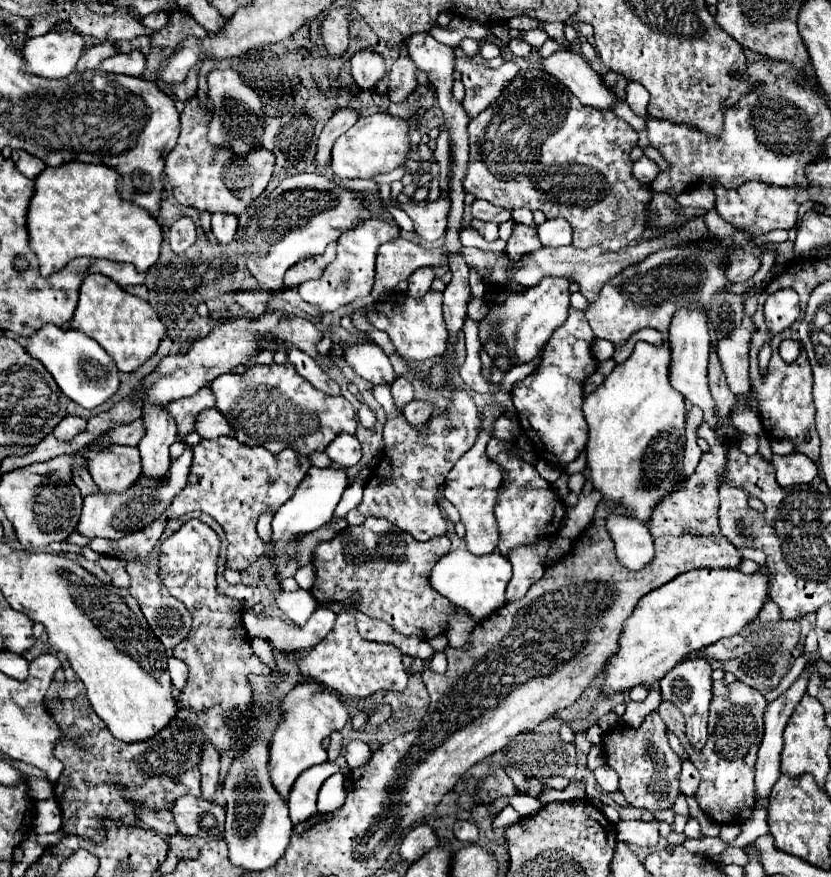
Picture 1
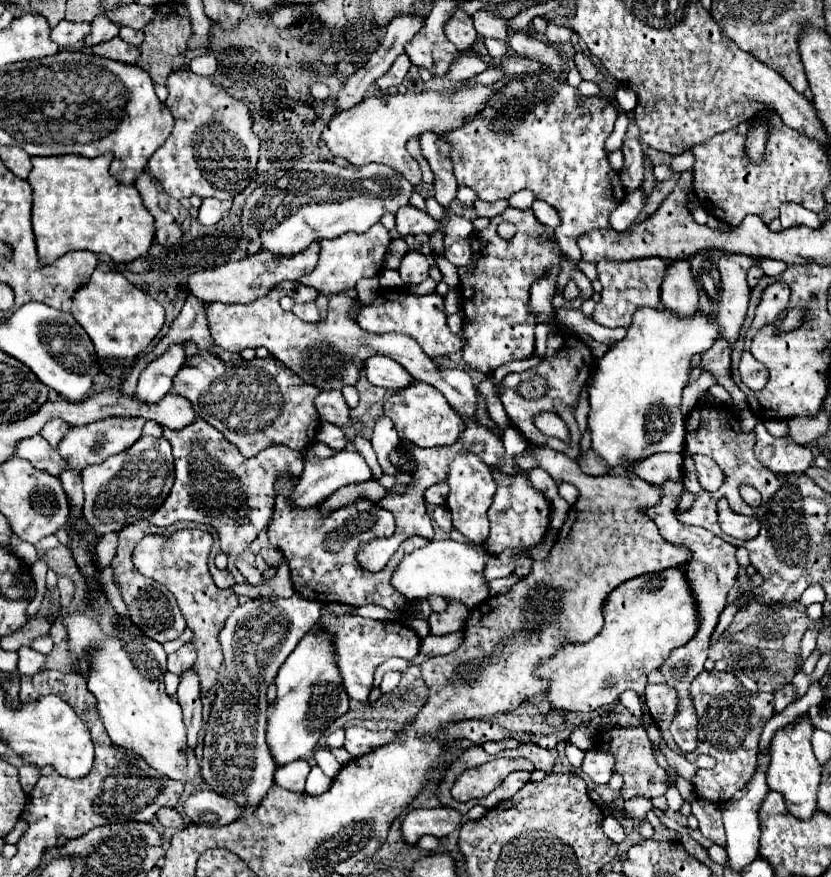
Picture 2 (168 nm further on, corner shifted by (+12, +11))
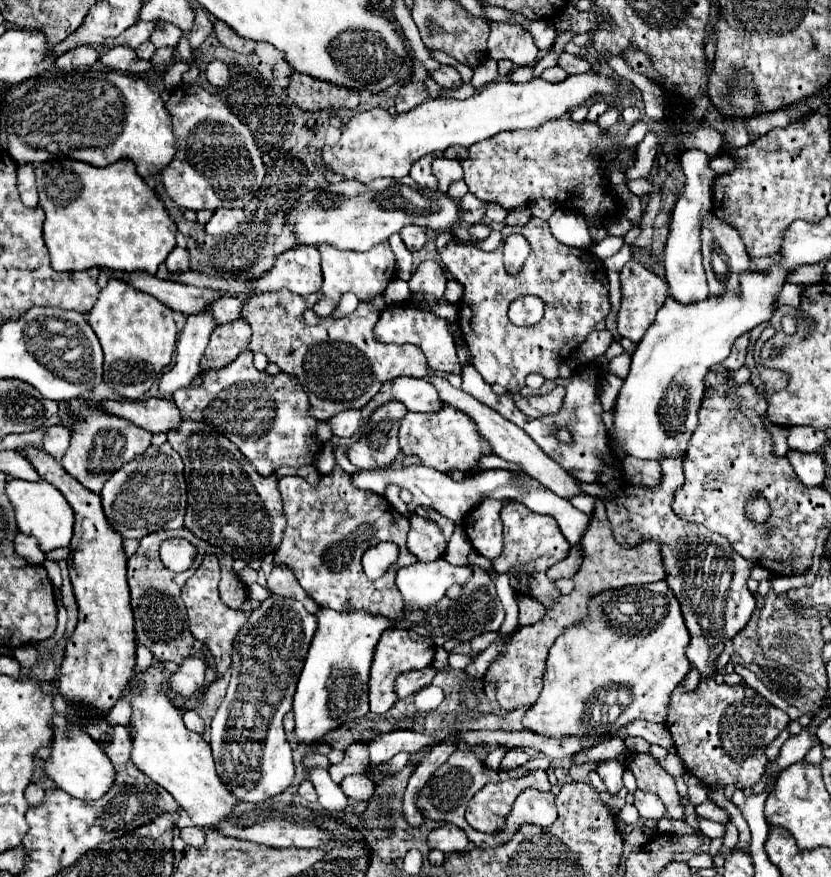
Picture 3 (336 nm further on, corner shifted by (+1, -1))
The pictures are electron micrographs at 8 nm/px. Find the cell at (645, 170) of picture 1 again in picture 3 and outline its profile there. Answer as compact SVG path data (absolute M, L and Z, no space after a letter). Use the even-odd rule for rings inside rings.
M647 132L647 136L643 138L643 142L637 146L637 160L635 166L631 166L625 172L625 180L633 180L633 178L645 178L657 158L657 146L659 146L659 136L655 132Z

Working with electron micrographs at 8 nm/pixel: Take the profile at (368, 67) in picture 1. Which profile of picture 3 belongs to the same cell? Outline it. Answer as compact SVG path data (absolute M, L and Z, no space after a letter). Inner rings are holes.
M293 72L289 76L287 96L303 112L319 112L319 110L327 110L327 108L355 110L359 106L357 92L339 88L339 86L331 86L329 82L319 82L315 78L307 78L297 72Z

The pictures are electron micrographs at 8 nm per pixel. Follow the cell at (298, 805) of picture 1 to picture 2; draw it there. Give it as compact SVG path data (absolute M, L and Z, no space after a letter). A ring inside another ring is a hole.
M306 760L292 762L276 770L274 784L290 792L304 792L304 782L306 782L308 772L310 772L310 764Z

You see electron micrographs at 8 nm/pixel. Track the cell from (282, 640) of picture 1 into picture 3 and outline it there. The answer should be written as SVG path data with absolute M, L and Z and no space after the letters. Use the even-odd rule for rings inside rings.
M271 594L267 600L261 602L257 610L251 612L247 624L237 634L233 646L233 664L231 664L231 682L227 686L225 700L217 710L211 730L209 730L209 744L215 754L215 764L223 782L227 782L229 790L243 802L263 802L265 798L273 798L289 788L293 780L293 760L291 760L291 746L285 738L283 730L283 716L293 706L293 694L299 680L299 672L303 668L309 642L317 630L315 614L309 614L301 602L293 598L283 598ZM233 738L257 738L255 742L235 742Z

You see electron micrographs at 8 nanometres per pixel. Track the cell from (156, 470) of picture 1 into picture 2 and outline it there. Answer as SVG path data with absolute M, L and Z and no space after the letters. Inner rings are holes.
M172 346L164 356L160 356L156 362L150 362L138 380L136 398L146 404L156 404L160 398L164 398L172 388L172 378L184 364L184 348Z

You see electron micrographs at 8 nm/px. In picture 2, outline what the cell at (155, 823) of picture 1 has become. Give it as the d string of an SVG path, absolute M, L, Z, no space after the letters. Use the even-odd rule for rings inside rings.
M162 808L162 810L156 814L156 818L158 818L158 822L160 822L162 826L166 826L166 828L180 828L180 826L184 824L182 816L180 816L174 808Z

